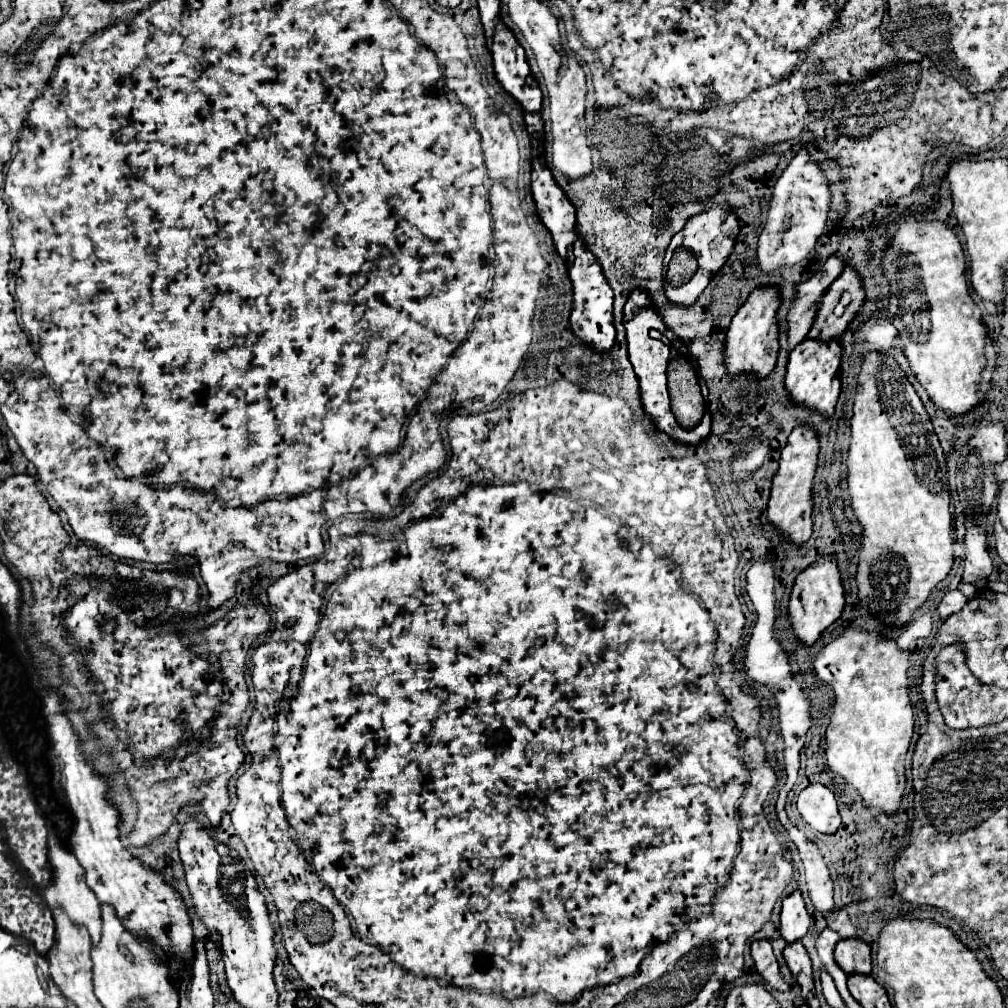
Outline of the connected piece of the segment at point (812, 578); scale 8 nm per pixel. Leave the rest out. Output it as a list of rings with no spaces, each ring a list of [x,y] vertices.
[[[826,555],[814,561],[810,567],[806,567],[794,581],[794,589],[790,595],[790,607],[788,607],[792,627],[796,635],[800,637],[800,641],[806,645],[812,645],[822,635],[822,631],[828,629],[828,625],[840,619],[844,603],[846,603],[844,583],[842,583],[842,575],[840,575],[836,557]]]

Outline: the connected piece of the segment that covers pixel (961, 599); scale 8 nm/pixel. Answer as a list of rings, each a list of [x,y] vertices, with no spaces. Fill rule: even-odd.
[[[956,589],[956,591],[948,591],[948,593],[942,597],[940,605],[938,605],[940,617],[942,617],[942,619],[946,619],[946,617],[950,617],[950,615],[958,613],[964,605],[966,605],[966,597],[964,597],[958,589]]]

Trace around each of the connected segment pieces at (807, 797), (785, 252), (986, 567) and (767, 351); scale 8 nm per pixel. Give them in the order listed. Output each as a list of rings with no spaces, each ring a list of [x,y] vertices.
[[[822,783],[808,785],[798,795],[798,811],[802,819],[816,831],[834,833],[840,827],[840,813],[834,793]]]
[[[806,147],[790,161],[790,165],[780,175],[774,195],[770,201],[770,211],[766,227],[758,239],[758,267],[770,273],[782,265],[794,265],[814,249],[818,237],[826,231],[826,219],[830,211],[830,181],[826,179],[818,161],[814,161]]]
[[[968,525],[964,545],[966,545],[966,561],[962,581],[976,587],[980,579],[986,579],[992,573],[992,559],[988,553],[984,529],[980,525]]]
[[[760,285],[750,293],[746,303],[738,309],[726,337],[726,353],[724,361],[728,367],[728,375],[744,375],[754,373],[758,379],[764,379],[776,365],[780,341],[778,341],[778,321],[776,311],[782,303],[782,295],[778,287]]]

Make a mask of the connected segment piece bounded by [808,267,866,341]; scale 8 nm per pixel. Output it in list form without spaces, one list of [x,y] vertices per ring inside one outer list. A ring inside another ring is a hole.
[[[846,267],[824,295],[808,339],[830,341],[840,337],[862,311],[864,301],[866,293],[862,289],[862,277],[852,267]]]

